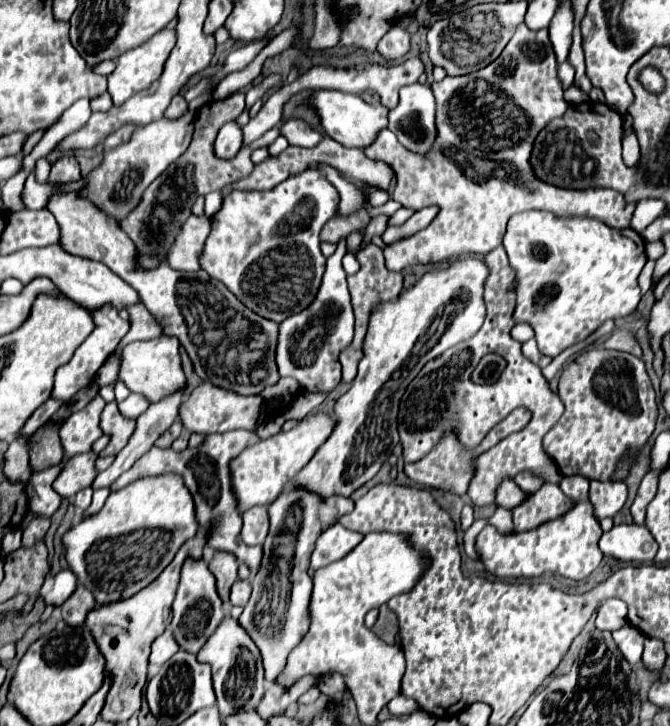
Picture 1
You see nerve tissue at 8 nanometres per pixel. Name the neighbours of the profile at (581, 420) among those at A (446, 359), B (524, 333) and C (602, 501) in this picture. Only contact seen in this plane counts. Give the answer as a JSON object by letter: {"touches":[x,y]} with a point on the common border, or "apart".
{"A":{"touches":[549,430]},"B":"apart","C":{"touches":[599,480]}}

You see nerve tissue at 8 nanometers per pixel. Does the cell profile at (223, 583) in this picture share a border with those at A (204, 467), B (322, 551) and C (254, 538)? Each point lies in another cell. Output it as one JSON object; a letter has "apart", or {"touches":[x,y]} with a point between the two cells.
{"A":{"touches":[231,554]},"B":"apart","C":"apart"}

